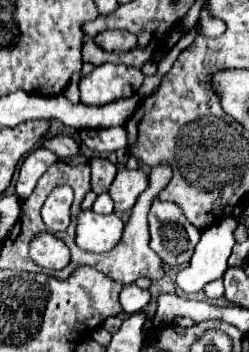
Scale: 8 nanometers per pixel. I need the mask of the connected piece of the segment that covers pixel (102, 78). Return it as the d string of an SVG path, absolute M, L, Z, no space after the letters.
M100 64L88 76L80 78L80 102L86 106L104 106L120 98L130 98L142 86L144 74L124 64Z

